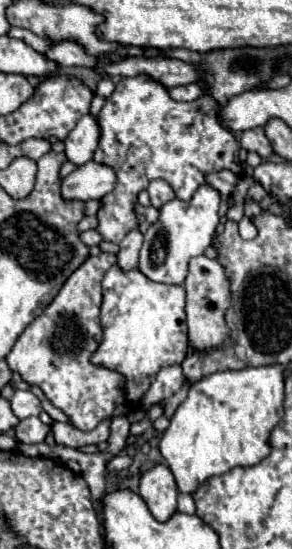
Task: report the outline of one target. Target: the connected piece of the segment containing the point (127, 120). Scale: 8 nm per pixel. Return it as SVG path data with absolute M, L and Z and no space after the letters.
M148 74L122 78L116 84L114 94L98 114L102 138L94 154L96 162L110 166L118 176L116 190L106 194L104 206L98 212L98 232L104 240L118 244L130 230L138 228L132 208L138 202L138 192L154 178L164 178L176 196L186 200L192 198L198 186L206 184L202 174L210 170L228 168L234 174L244 172L244 166L234 162L240 144L216 118L216 106L208 94L194 102L176 102L170 98L168 88Z

